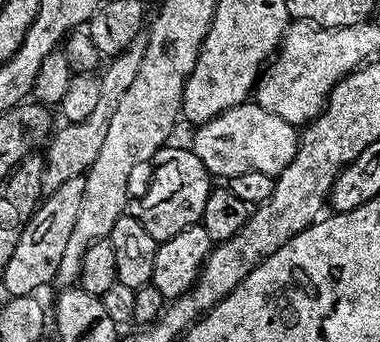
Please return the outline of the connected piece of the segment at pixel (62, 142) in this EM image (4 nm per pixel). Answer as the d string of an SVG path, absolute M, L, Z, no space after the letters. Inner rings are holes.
M139 38L132 42L130 48L125 48L120 55L113 57L107 63L110 65L107 66L106 73L101 73L100 76L100 98L96 101L96 110L92 110L92 114L88 114L84 122L63 123L62 129L59 132L57 129L49 137L44 148L46 165L42 174L43 193L49 194L56 191L60 186L64 186L64 182L68 182L68 178L86 173L92 166L92 162L96 162L96 154L100 154L100 146L108 135L108 125L112 122L112 114L116 114L116 106L120 106L120 98L124 98L128 86L132 86L132 81L136 78L136 70L140 70L144 49L146 49L146 41Z

